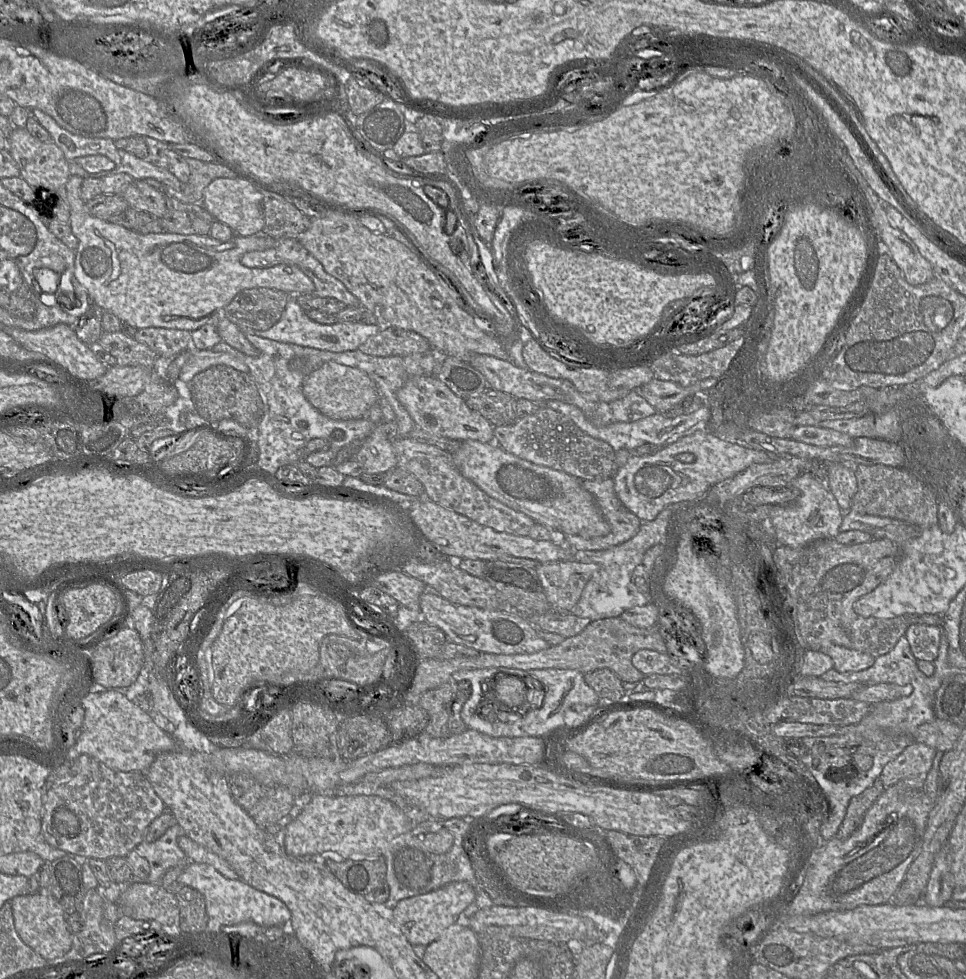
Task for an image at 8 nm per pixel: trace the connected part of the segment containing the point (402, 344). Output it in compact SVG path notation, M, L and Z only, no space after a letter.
M396 327L386 328L369 337L359 346L358 350L375 357L406 357L434 351L429 342L421 335Z

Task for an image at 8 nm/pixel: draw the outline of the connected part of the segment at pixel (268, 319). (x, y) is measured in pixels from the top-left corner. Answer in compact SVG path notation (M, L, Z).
M251 288L238 293L224 308L224 316L240 329L265 331L282 317L288 294L276 289Z

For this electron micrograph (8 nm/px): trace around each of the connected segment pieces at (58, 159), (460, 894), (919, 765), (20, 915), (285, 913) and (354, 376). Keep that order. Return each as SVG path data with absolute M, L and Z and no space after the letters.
M14 127L7 139L7 149L16 161L20 177L38 194L51 193L56 196L71 176L69 165L62 150L51 140L42 142L34 137L25 127Z
M452 882L426 894L400 900L393 909L393 922L411 945L428 946L457 922L475 896L475 890L468 882Z
M912 742L884 767L879 780L886 789L907 778L924 778L925 781L936 753L937 750L926 744Z
M40 890L35 894L18 895L11 899L14 926L22 941L44 959L64 956L71 948L73 933L66 922L66 911L49 890Z
M188 862L179 876L179 885L190 886L203 895L212 925L254 922L274 926L283 925L291 919L291 912L282 900L257 890L241 879L229 879L208 864Z
M327 362L309 373L303 381L302 393L314 408L333 420L364 418L380 399L375 383L365 372L336 362Z

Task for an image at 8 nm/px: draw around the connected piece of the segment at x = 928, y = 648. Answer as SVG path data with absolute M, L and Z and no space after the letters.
M912 624L904 636L917 660L934 662L938 656L941 635L942 624L941 626Z

